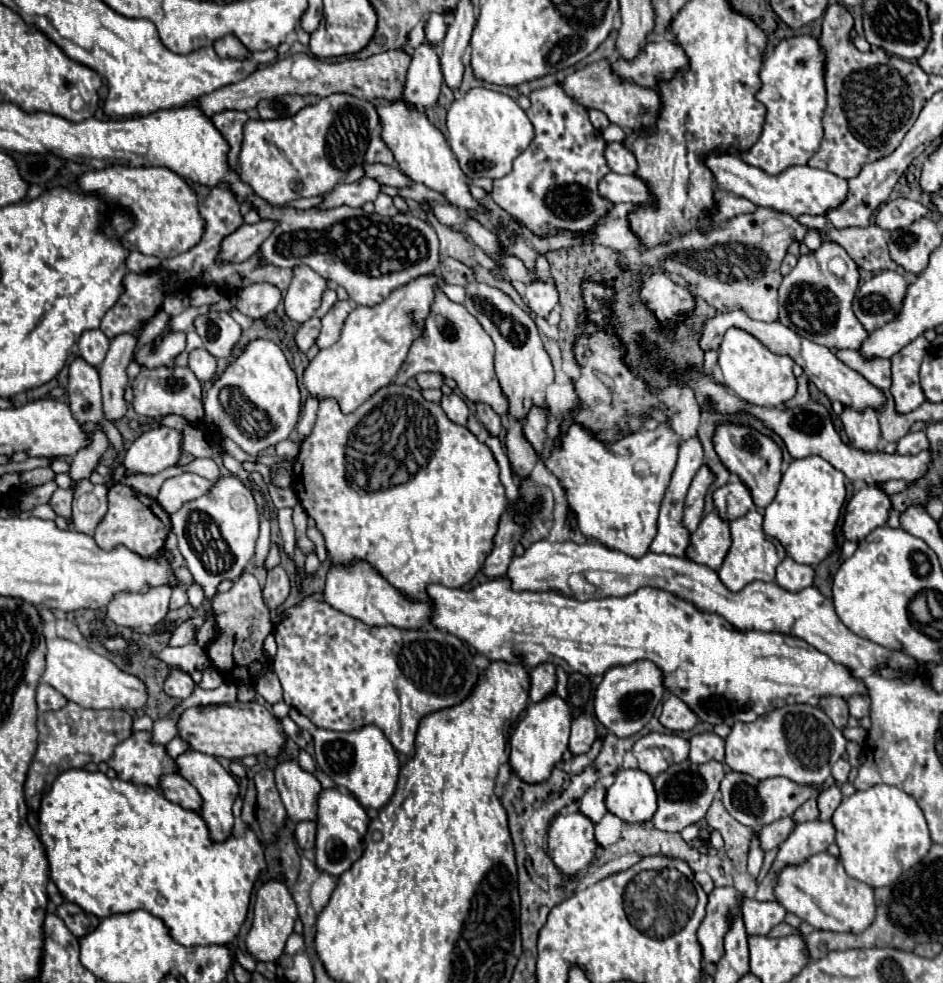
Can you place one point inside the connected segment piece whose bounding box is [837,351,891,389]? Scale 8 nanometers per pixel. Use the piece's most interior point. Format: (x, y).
(876, 370)

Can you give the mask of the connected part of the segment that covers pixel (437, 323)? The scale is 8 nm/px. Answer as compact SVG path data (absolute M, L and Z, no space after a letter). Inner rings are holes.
M435 289L435 301L431 305L431 313L425 321L425 331L421 339L413 341L409 355L403 367L397 373L397 383L403 385L407 379L415 377L423 371L441 373L453 379L459 391L473 403L487 403L499 417L507 417L509 413L509 399L505 397L494 369L495 347L491 337L485 329L463 309L463 305L449 301L441 289Z

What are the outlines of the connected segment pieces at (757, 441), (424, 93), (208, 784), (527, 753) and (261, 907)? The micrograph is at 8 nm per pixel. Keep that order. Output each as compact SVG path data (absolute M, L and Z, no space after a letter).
M719 425L715 431L715 451L719 453L723 465L731 469L731 473L741 475L741 481L751 489L757 509L763 511L775 499L781 481L781 449L777 443L749 427Z
M423 41L417 49L411 51L411 65L407 71L407 83L403 99L419 107L435 107L439 89L443 85L443 73L435 45Z
M197 751L181 753L175 759L175 765L177 765L177 773L183 779L187 779L199 791L199 795L203 799L203 803L201 803L201 817L203 817L203 821L207 823L207 827L211 831L211 839L213 841L227 839L231 835L231 829L233 829L231 807L233 807L233 801L235 801L235 797L239 793L235 777L229 771L225 771L215 757L203 755L203 753L197 753Z
M551 693L539 703L531 701L511 731L511 769L519 773L523 781L545 781L567 749L571 721L573 711L557 693Z
M271 881L259 887L257 891L257 899L255 899L255 919L253 919L253 927L245 939L247 951L255 961L263 961L263 963L275 963L279 959L279 955L283 953L283 945L287 943L287 937L293 933L293 923L297 919L297 905L291 897L291 893L287 891L285 883L281 881Z

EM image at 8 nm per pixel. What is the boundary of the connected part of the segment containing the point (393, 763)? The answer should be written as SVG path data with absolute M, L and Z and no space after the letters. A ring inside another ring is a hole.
M365 725L361 729L339 733L329 729L309 727L315 741L315 759L319 767L333 779L337 785L347 787L363 807L381 809L393 795L397 775L399 775L399 759L393 745L387 741L383 731L375 725Z

